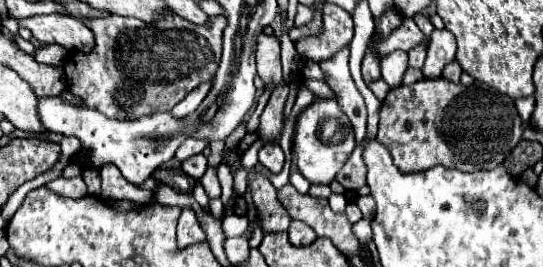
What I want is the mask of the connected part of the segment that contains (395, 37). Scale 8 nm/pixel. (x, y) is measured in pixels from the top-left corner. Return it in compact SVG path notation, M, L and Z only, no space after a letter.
M403 18L403 24L395 32L391 32L389 38L377 42L377 50L381 52L381 56L385 56L385 54L389 54L393 50L409 52L417 44L425 44L427 46L429 44L429 36L425 36L411 18Z

